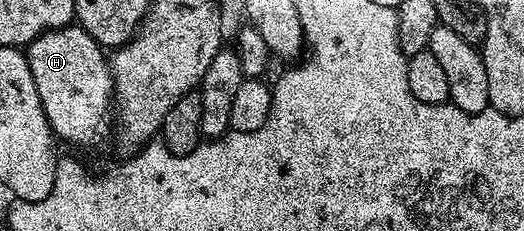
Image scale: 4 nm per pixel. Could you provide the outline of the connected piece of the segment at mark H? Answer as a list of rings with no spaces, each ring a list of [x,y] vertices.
[[[70,24],[40,34],[27,47],[27,57],[43,112],[54,135],[73,146],[97,146],[111,130],[113,77],[103,47],[81,26]]]

